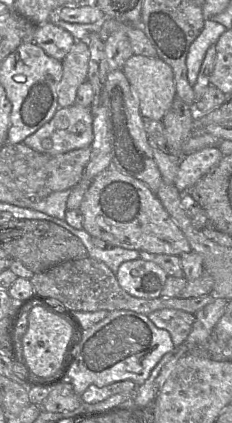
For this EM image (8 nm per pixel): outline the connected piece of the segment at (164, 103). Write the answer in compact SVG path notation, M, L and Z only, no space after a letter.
M133 54L122 70L137 98L142 117L161 121L177 97L172 68L158 56Z

